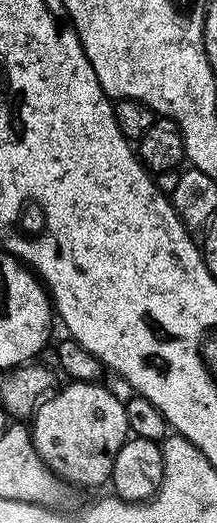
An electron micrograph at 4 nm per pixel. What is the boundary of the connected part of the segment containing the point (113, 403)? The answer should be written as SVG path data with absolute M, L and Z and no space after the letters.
M69 382L66 383L67 386L62 392L59 390L54 391L52 395L48 397L50 399L43 404L43 402L36 405L36 409L31 416L31 435L33 438L33 445L35 450L39 454L41 461L48 466L52 472L59 477L59 479L65 481L66 484L70 486L76 486L76 484L82 484L85 488L93 488L96 484L101 484L110 479L113 474L113 467L115 466L115 458L119 454L119 450L123 447L126 440L130 439L131 433L129 431L129 423L127 422L127 414L125 413L125 400L122 397L117 397L115 393L108 392L107 389L101 385L101 382L94 383L78 383L78 382Z

